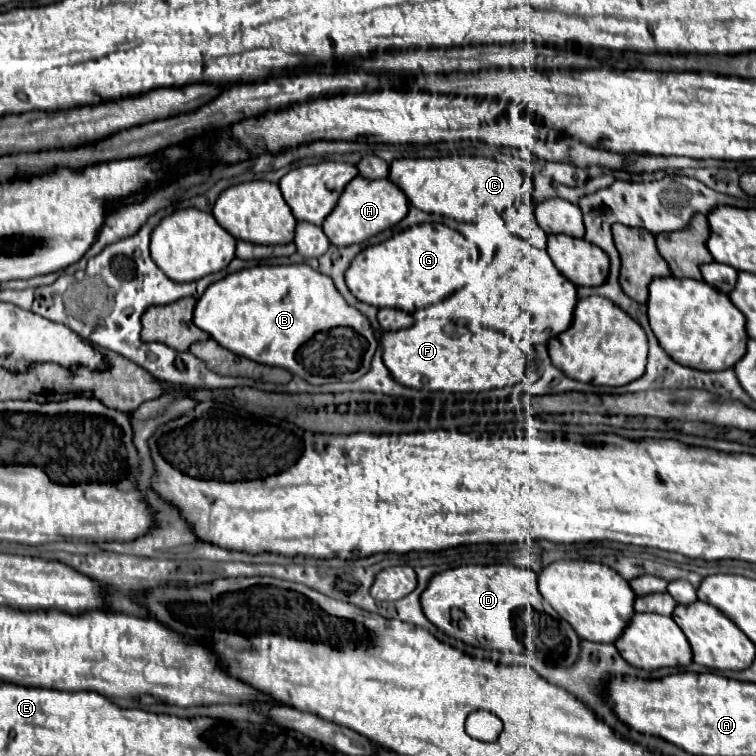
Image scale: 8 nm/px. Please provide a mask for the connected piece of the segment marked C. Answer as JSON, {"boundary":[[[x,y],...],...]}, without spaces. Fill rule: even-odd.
{"boundary":[[[454,155],[436,159],[396,159],[390,165],[388,179],[406,193],[414,207],[466,223],[504,213],[514,205],[522,189],[522,177],[516,169],[488,157]]]}

